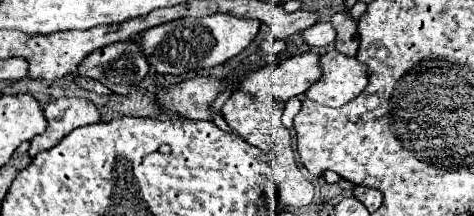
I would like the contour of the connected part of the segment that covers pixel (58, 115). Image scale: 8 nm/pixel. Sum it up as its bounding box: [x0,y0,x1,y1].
[27,97,99,159]

